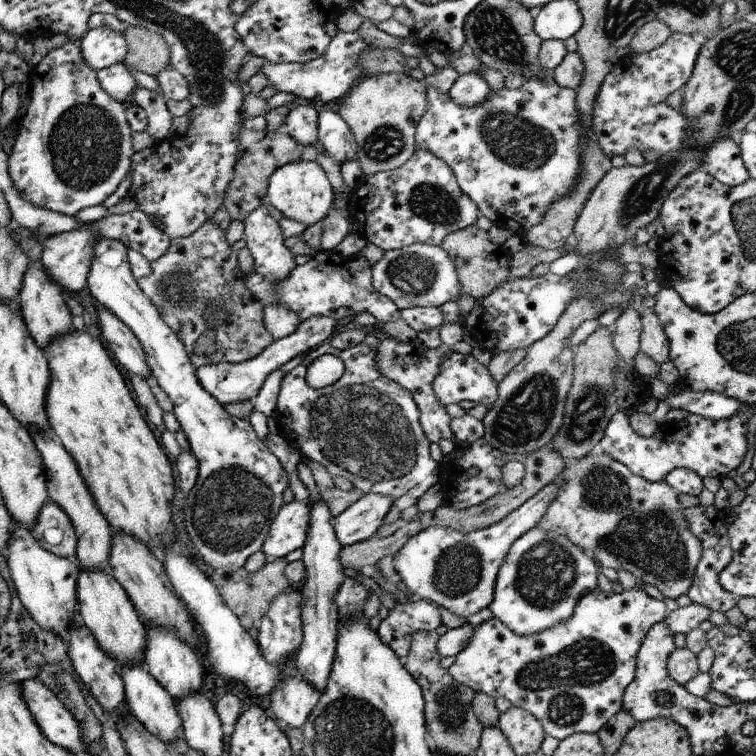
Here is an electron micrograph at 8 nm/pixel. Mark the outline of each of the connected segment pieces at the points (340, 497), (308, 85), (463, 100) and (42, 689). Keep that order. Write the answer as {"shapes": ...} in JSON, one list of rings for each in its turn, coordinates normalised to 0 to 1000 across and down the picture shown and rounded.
{"shapes":[[[[398,603],[398,606],[402,612],[409,615],[422,656],[434,668],[442,684],[450,683],[462,669],[466,669],[480,656],[479,649],[470,646],[460,649],[447,647],[439,636],[438,627],[425,614],[410,610],[402,603]]],[[[447,41],[437,54],[431,69],[421,77],[406,83],[361,83],[352,81],[344,95],[352,98],[356,111],[364,114],[369,120],[386,122],[402,132],[417,132],[417,135],[435,135],[452,130],[479,103],[478,86],[474,82],[479,67],[489,62],[472,44],[456,44]]],[[[624,95],[610,98],[591,123],[604,139],[628,142],[647,127],[648,116],[642,103]]],[[[34,898],[29,918],[54,967],[77,987],[104,992],[112,999],[114,987],[107,963],[95,943],[77,926],[66,909],[53,898]]]]}

